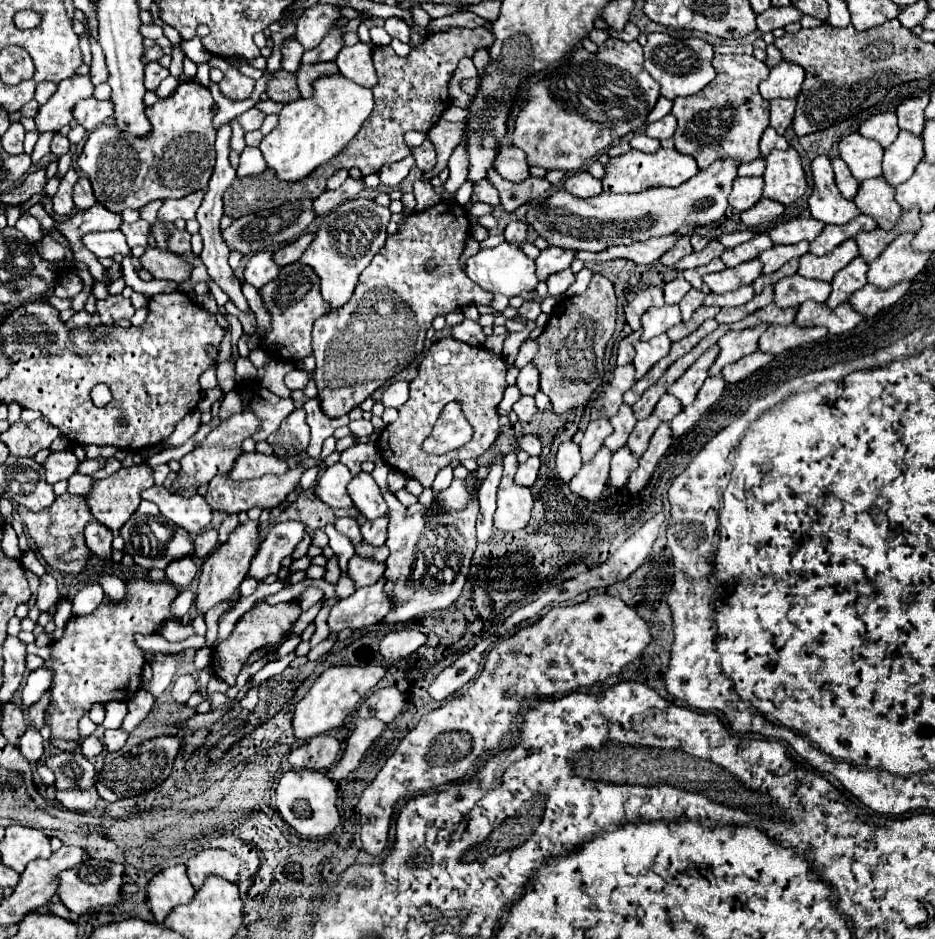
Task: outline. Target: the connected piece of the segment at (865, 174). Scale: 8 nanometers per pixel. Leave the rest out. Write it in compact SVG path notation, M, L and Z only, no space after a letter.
M853 132L845 136L837 144L841 158L847 162L851 174L861 182L867 178L881 176L881 158L883 158L883 146L879 146L875 140L861 136L859 132Z

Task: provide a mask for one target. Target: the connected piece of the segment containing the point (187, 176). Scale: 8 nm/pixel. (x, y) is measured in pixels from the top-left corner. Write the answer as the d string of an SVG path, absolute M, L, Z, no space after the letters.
M191 80L179 84L169 98L157 100L153 106L145 108L145 116L153 128L149 136L129 136L109 124L93 130L77 158L77 166L91 180L97 202L121 214L125 208L139 210L153 200L183 198L203 190L215 164L217 130L211 126L213 104L211 92Z

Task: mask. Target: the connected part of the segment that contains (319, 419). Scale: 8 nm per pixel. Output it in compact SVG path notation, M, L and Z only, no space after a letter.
M317 398L305 400L303 410L307 412L307 424L311 428L311 440L309 440L309 446L307 446L307 454L311 458L317 458L321 454L323 440L329 438L339 426L347 426L350 423L350 419L349 416L343 416L343 418L325 416Z

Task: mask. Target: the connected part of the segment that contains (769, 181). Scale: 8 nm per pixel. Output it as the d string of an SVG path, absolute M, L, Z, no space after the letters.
M789 148L785 152L773 150L769 156L765 156L763 182L765 198L779 200L785 206L801 198L807 188L807 182L799 154L793 148Z

